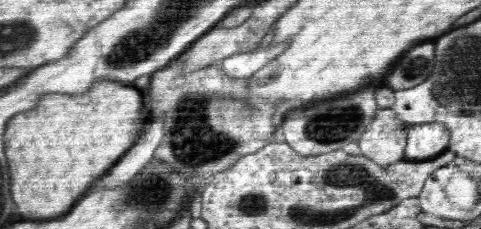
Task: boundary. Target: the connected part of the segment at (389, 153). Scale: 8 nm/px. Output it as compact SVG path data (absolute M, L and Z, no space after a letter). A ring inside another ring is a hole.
M379 108L357 140L361 154L382 166L407 160L404 150L410 128L412 125L398 118L393 108Z

